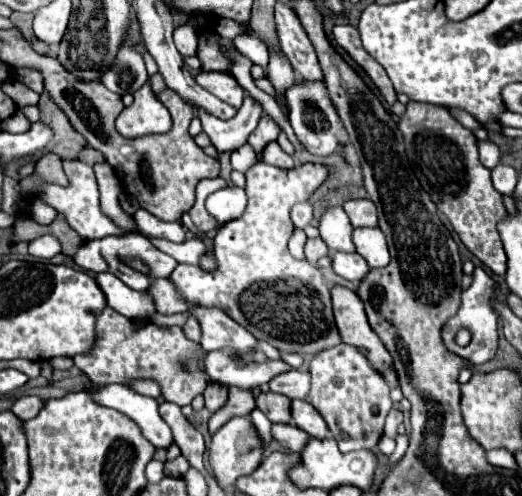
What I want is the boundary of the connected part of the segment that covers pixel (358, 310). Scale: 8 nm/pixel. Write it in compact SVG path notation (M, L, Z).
M334 284L332 286L332 306L334 306L334 318L338 332L342 336L342 342L364 348L368 354L368 360L374 364L376 370L384 374L388 384L394 388L398 386L396 370L392 366L392 358L380 338L374 334L366 320L364 304L358 300L358 294L346 286Z

